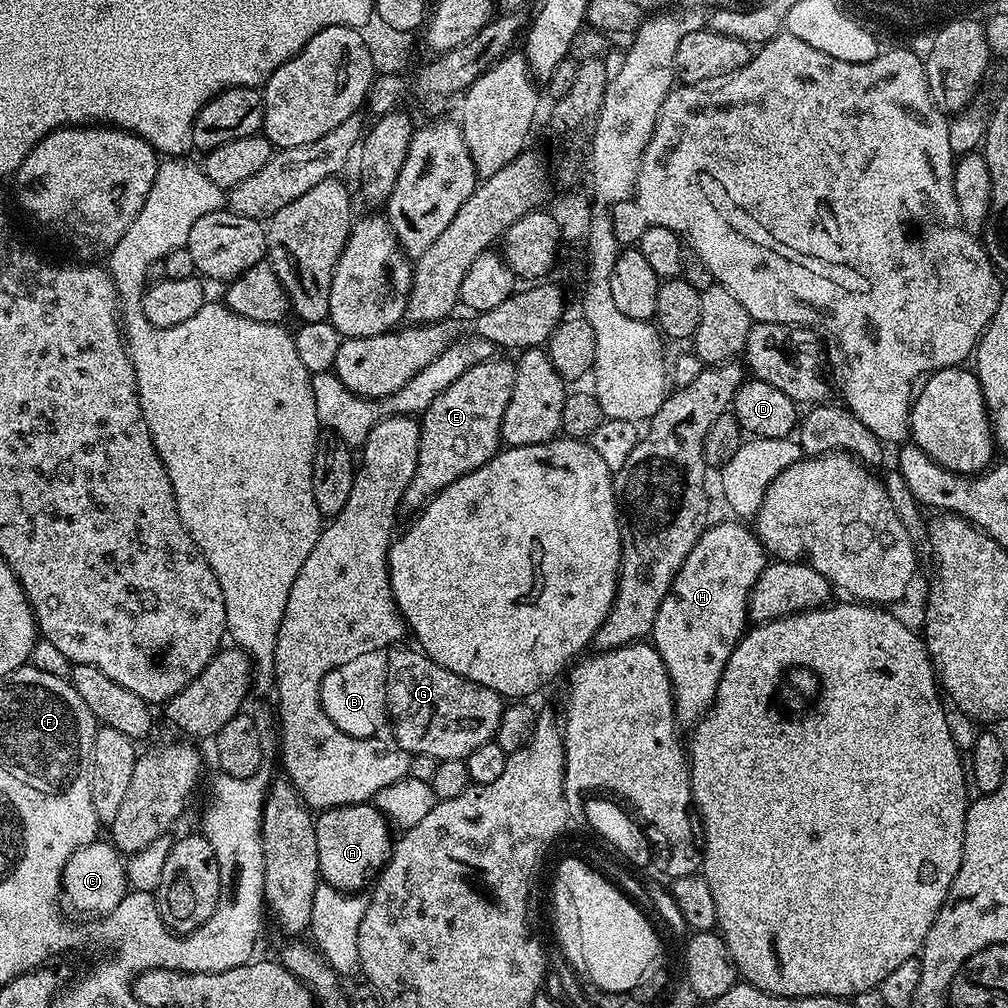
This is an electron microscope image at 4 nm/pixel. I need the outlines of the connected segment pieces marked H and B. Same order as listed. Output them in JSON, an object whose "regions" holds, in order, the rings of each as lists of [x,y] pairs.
{"regions":[[[[727,519],[721,524],[713,523],[705,528],[694,550],[690,550],[686,562],[682,562],[682,566],[676,571],[674,582],[658,610],[658,618],[654,618],[650,643],[658,650],[668,671],[668,681],[672,684],[674,697],[674,715],[680,726],[695,726],[712,707],[722,670],[726,670],[726,662],[734,646],[749,627],[748,599],[754,582],[758,582],[766,563],[766,553],[755,531],[749,525],[748,528],[744,525],[747,523]]],[[[379,648],[358,654],[350,662],[328,673],[320,684],[320,705],[324,713],[338,725],[343,732],[365,738],[395,739],[395,720],[390,714],[391,696],[389,687],[387,649]]]]}

